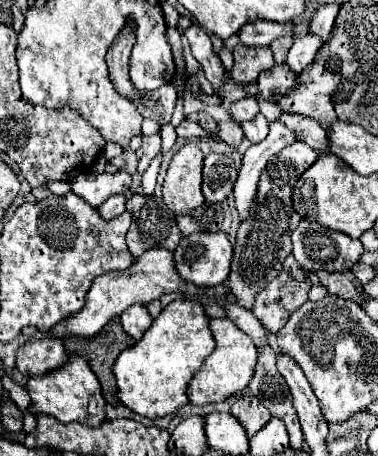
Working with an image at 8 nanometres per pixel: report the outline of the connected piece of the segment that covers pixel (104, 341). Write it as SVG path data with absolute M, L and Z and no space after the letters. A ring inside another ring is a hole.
M117 321L107 323L103 331L93 339L65 339L67 351L87 357L91 371L97 375L103 387L103 397L107 399L107 403L113 403L113 405L119 403L119 397L115 393L117 385L115 385L113 365L119 353L133 345L135 341L125 335L123 327Z

